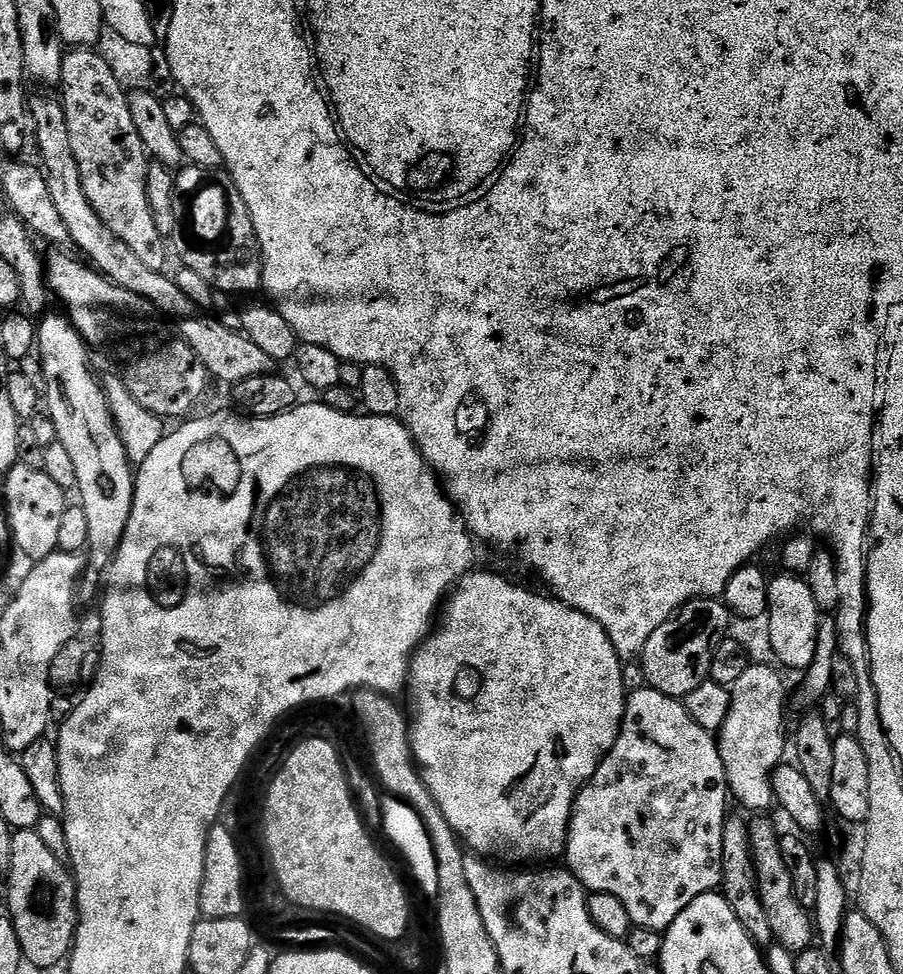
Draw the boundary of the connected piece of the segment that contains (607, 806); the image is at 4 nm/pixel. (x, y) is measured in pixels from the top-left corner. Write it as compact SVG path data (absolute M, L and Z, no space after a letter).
M645 686L631 693L624 706L624 720L620 724L620 737L610 749L607 756L600 761L598 770L592 775L591 780L581 788L576 796L576 805L572 808L572 820L568 824L568 847L566 849L566 867L579 878L581 884L589 893L601 892L614 894L626 906L633 925L638 928L649 928L655 932L663 933L698 898L707 892L719 889L722 878L722 830L724 821L730 815L730 793L726 782L726 770L722 766L722 754L717 737L711 732L702 730L694 718L684 708L677 697L662 694L656 688Z

